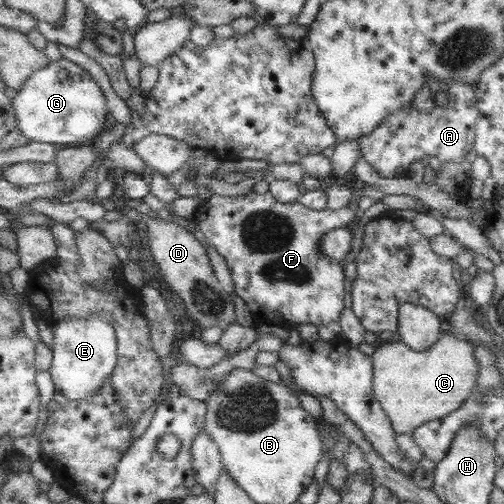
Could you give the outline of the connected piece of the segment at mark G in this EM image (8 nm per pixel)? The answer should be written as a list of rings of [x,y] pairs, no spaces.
[[[65,58],[37,71],[11,99],[20,130],[32,142],[81,146],[99,137],[111,122],[107,96],[97,80],[85,68]]]

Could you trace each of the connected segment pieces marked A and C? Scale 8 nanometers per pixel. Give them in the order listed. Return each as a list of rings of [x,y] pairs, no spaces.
[[[453,82],[453,84],[447,84],[444,90],[447,94],[447,104],[444,107],[435,105],[431,112],[425,113],[415,110],[412,105],[410,108],[390,113],[379,127],[357,138],[363,160],[369,163],[380,176],[384,178],[404,176],[413,161],[425,162],[430,157],[436,157],[441,163],[458,162],[474,146],[474,127],[478,116],[475,109],[474,88],[463,82]]]
[[[456,331],[440,332],[437,341],[429,349],[421,352],[411,350],[403,342],[393,339],[376,348],[370,357],[371,367],[373,367],[371,387],[374,398],[381,403],[381,408],[385,411],[395,433],[411,434],[413,429],[425,421],[446,416],[457,407],[461,407],[467,398],[477,392],[475,378],[476,373],[479,372],[479,365],[475,363],[473,357],[473,345]]]

